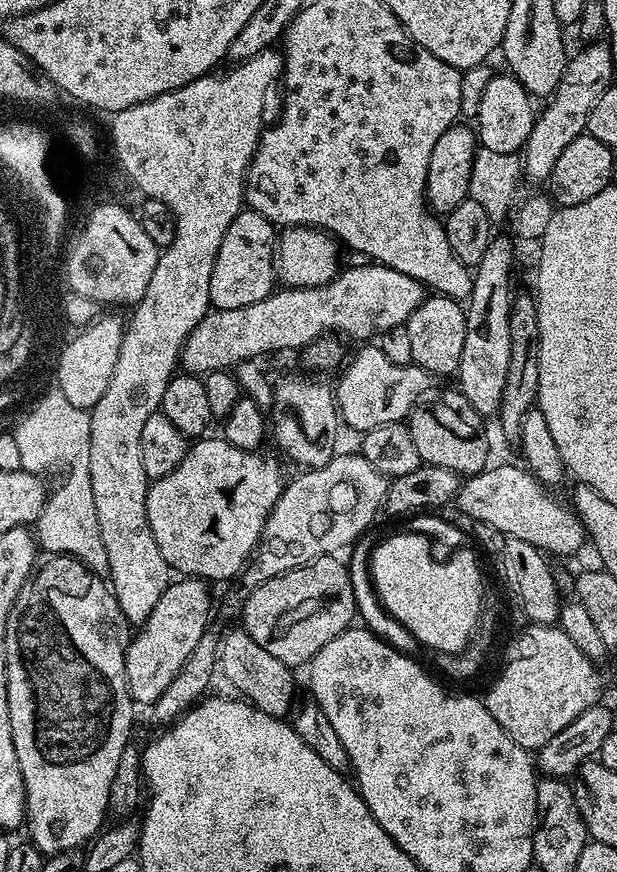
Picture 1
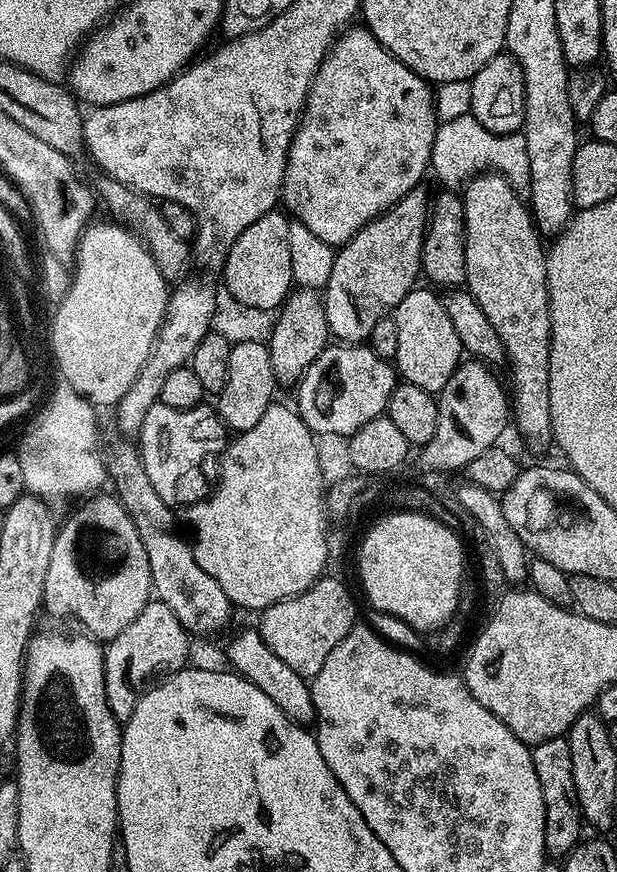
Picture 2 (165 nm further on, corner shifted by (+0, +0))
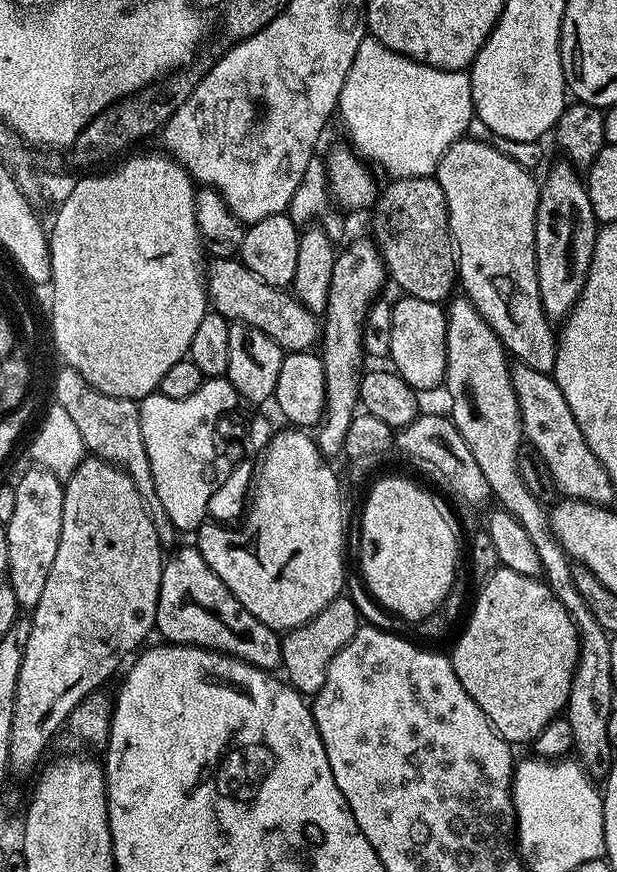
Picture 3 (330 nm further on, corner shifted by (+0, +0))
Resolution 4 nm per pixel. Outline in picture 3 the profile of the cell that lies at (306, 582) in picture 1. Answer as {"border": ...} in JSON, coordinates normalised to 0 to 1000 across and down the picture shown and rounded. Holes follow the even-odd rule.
{"border":[[[553,681],[541,690],[535,690],[535,695],[528,695],[528,700],[502,709],[502,713],[465,726],[454,735],[454,760],[467,783],[494,799],[511,799],[528,782],[528,768],[535,768],[541,750],[548,750],[548,745],[554,745],[554,741],[574,732],[585,718],[587,708],[577,693],[562,682]]]}

